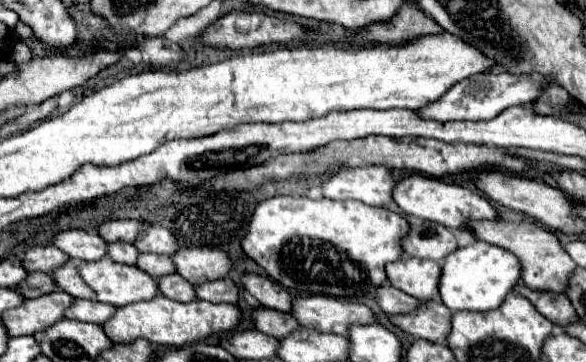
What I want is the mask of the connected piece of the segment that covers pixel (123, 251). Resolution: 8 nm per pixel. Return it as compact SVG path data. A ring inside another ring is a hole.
M111 243L111 249L109 249L109 257L125 265L135 265L139 255L141 255L139 249L135 249L135 245L129 245L129 243Z

